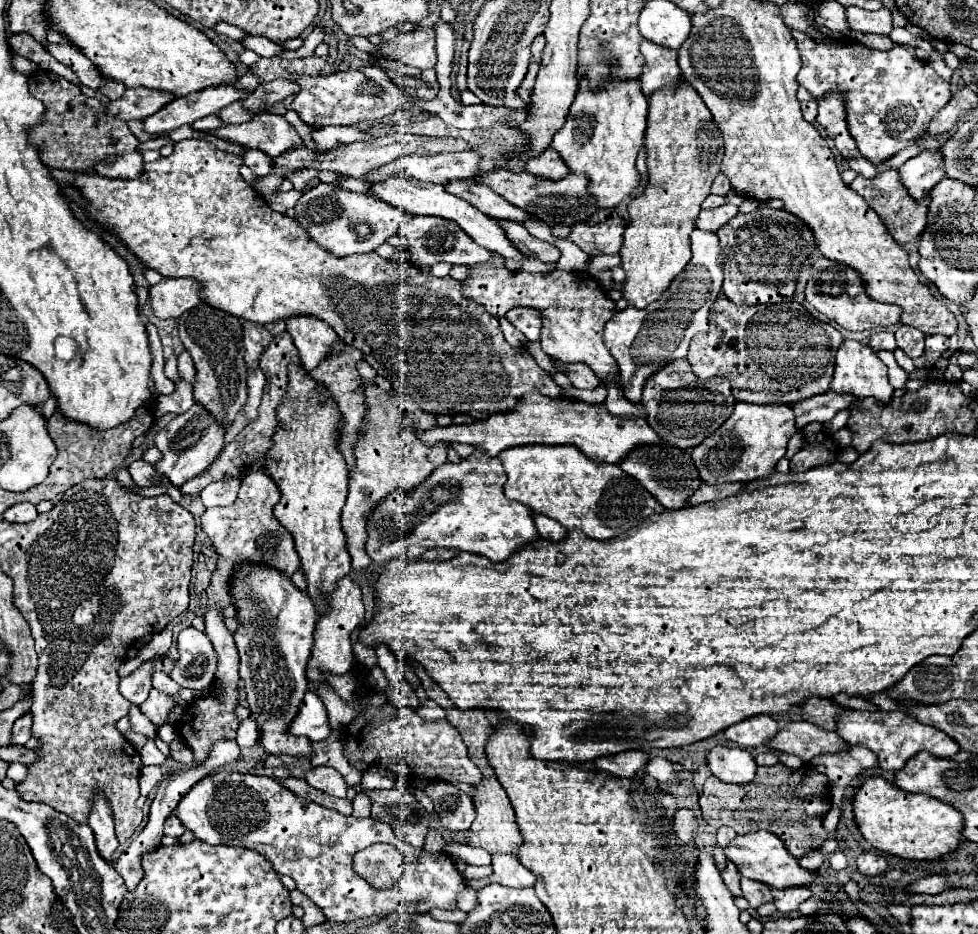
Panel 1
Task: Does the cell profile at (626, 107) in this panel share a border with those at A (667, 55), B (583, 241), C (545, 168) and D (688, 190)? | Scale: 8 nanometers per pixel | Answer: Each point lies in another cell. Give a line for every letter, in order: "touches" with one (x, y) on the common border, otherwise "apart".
A: touches (642, 89)
B: touches (606, 207)
C: touches (561, 157)
D: touches (646, 120)

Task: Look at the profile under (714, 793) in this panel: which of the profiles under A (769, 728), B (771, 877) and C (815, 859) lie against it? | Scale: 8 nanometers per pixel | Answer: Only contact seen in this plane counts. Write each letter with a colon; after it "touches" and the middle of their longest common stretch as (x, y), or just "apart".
A: apart
B: touches (775, 835)
C: touches (808, 853)

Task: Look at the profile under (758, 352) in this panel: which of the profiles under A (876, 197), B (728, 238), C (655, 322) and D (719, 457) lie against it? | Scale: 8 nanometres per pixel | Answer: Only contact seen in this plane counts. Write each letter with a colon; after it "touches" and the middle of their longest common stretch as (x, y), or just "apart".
A: apart
B: touches (753, 306)
C: touches (708, 325)
D: touches (762, 404)

